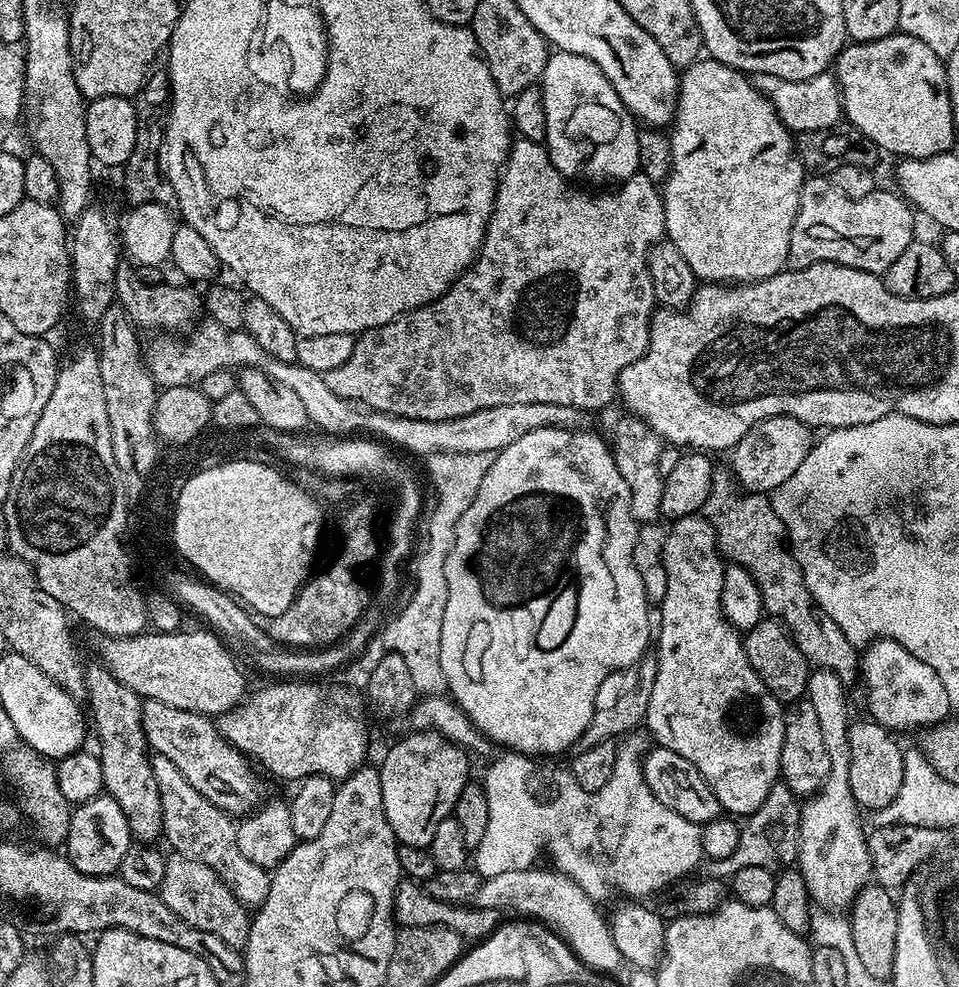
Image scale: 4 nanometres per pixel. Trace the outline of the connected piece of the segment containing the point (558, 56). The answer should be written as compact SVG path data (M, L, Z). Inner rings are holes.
M553 51L544 67L542 89L546 106L544 140L554 166L563 176L577 181L623 182L637 175L640 166L637 121L622 98L618 98L614 86L610 86L606 74L590 58Z

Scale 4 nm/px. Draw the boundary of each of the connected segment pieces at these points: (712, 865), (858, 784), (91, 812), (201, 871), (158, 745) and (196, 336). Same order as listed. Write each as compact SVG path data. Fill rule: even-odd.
M778 782L766 796L766 802L752 813L745 821L739 838L738 847L727 858L707 861L705 875L709 879L731 879L734 873L747 866L764 868L791 865L798 856L800 841L800 810L799 799L783 782Z
M865 718L848 726L848 769L850 790L857 805L864 810L875 810L890 806L902 790L905 749L895 740L893 733L871 718Z
M101 794L73 811L68 827L66 855L75 868L82 870L82 874L110 876L119 873L122 857L133 843L132 831L126 822L126 814L122 814L122 806L118 806L112 796Z
M180 852L169 853L165 860L166 871L158 894L166 906L196 929L215 934L231 948L242 950L248 944L251 915L237 900L231 885L225 883L216 871L210 869L210 866L183 856Z
M145 699L142 726L149 749L155 755L170 758L198 794L214 802L214 806L229 816L243 818L269 799L269 781L257 771L253 761L221 736L213 717L203 716L201 712L187 712L178 706L166 706L166 702Z
M210 320L210 326L203 323L197 332L189 335L188 350L198 360L198 379L206 378L219 368L236 370L239 368L257 368L267 374L274 382L287 386L298 394L308 415L309 425L321 428L332 438L348 438L353 434L371 434L397 449L405 448L416 456L427 458L439 452L457 452L458 454L474 454L478 452L498 453L510 446L523 435L532 430L542 428L581 429L587 424L587 413L583 409L570 406L559 406L558 403L512 403L510 406L490 406L486 410L478 410L474 414L466 414L457 420L415 420L405 416L387 416L385 412L361 410L351 400L338 398L330 386L322 382L322 378L314 370L306 370L301 364L287 364L262 350L250 333L243 330L227 332L218 322Z

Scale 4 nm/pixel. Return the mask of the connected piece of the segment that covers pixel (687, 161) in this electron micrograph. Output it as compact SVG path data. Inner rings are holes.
M711 58L694 61L689 68L679 73L680 87L676 98L676 114L670 125L670 154L672 173L662 185L664 198L664 231L667 239L678 246L678 254L686 258L690 270L700 282L727 282L729 285L750 284L754 280L765 280L775 276L788 262L788 243L792 223L800 209L800 191L806 179L806 169L797 156L793 133L788 131L764 93L756 89L755 83L739 68L732 68Z

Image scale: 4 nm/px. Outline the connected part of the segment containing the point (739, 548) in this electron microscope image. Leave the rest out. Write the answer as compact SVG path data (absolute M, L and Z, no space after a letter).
M713 467L712 493L706 498L702 515L705 520L709 520L712 528L716 531L717 548L731 563L743 565L746 571L753 576L758 590L761 591L764 612L769 617L779 620L788 629L792 641L796 643L798 650L802 650L802 654L808 659L809 665L830 670L838 676L845 686L852 686L855 680L857 683L862 659L861 653L858 651L857 645L852 644L850 638L846 638L846 634L842 634L838 622L834 622L834 618L830 618L816 605L816 599L812 597L806 586L806 578L798 566L796 555L786 543L784 523L778 518L771 499L764 494L732 492L732 488L734 489L734 477L731 471L727 467Z

